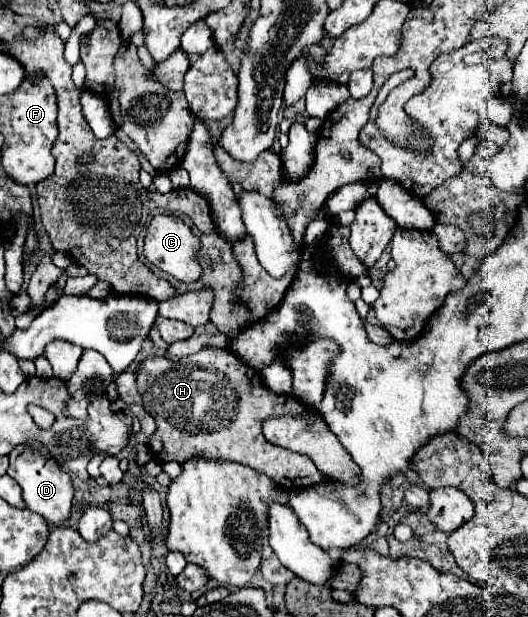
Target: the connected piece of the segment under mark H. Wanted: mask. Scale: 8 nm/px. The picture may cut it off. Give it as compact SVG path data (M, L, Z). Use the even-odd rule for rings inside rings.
M202 349L180 361L172 361L166 355L148 357L138 363L136 377L144 409L156 421L148 451L160 463L184 463L190 457L236 461L266 473L288 491L326 479L310 457L272 445L262 435L262 421L266 417L300 415L308 409L292 395L268 391L260 379L260 371L248 367L230 349Z

